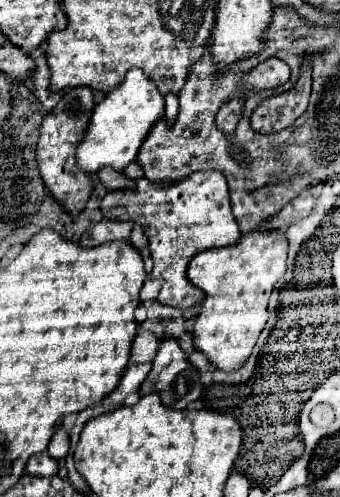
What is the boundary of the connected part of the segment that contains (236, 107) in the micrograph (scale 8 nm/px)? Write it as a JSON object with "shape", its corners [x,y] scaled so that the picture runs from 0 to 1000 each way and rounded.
{"shape":[[[679,199],[674,207],[662,207],[644,227],[638,227],[638,256],[668,272],[679,276],[703,239],[709,239],[709,199]]]}

